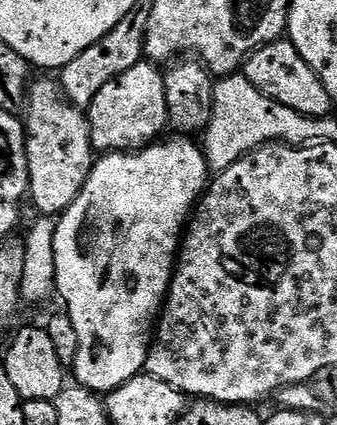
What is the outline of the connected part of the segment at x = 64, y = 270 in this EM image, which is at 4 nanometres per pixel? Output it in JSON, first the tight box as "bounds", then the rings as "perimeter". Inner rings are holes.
{"bounds":[55,134,208,394],"perimeter":[[[178,134],[175,140],[163,139],[161,142],[147,144],[133,152],[107,152],[99,155],[94,161],[94,168],[88,174],[76,202],[68,206],[68,210],[57,217],[55,230],[55,282],[57,295],[62,295],[64,311],[72,318],[72,326],[76,326],[76,338],[80,338],[80,350],[72,365],[72,376],[83,388],[91,388],[99,394],[105,394],[124,386],[132,377],[139,375],[146,366],[146,353],[151,343],[151,333],[155,331],[167,292],[170,291],[170,280],[174,276],[176,261],[180,251],[182,237],[188,227],[192,209],[202,199],[208,187],[208,169],[206,154],[201,147],[193,144],[193,139]]]}

